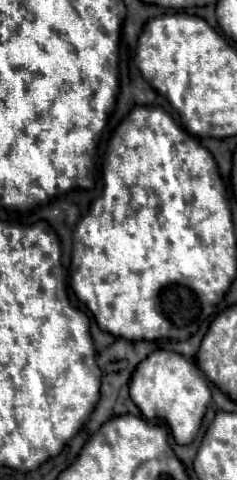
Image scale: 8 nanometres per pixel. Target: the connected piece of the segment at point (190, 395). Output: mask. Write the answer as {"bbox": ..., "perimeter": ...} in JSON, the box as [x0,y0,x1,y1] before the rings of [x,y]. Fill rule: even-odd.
{"bbox":[129,350,211,444],"perimeter":[[[157,350],[139,364],[135,376],[131,378],[129,392],[131,400],[139,406],[145,418],[165,420],[177,444],[191,444],[195,440],[207,404],[211,402],[211,390],[207,386],[207,378],[197,368],[197,364],[169,350]]]}

